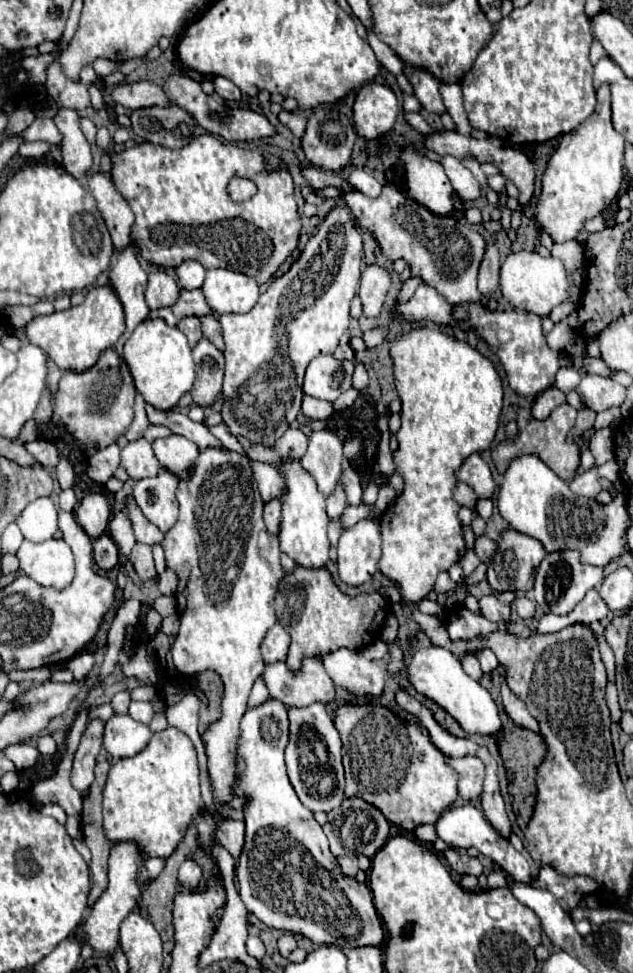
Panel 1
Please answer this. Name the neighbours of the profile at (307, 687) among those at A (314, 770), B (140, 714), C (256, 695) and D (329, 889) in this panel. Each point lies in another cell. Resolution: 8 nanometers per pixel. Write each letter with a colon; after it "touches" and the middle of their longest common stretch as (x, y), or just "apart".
A: touches (308, 705)
B: apart
C: touches (266, 686)
D: touches (280, 700)

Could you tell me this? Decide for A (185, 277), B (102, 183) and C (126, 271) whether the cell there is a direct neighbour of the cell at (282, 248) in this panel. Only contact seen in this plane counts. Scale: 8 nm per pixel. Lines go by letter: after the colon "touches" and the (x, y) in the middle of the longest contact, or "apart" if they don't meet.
A: touches (194, 260)
B: touches (128, 204)
C: touches (136, 244)

